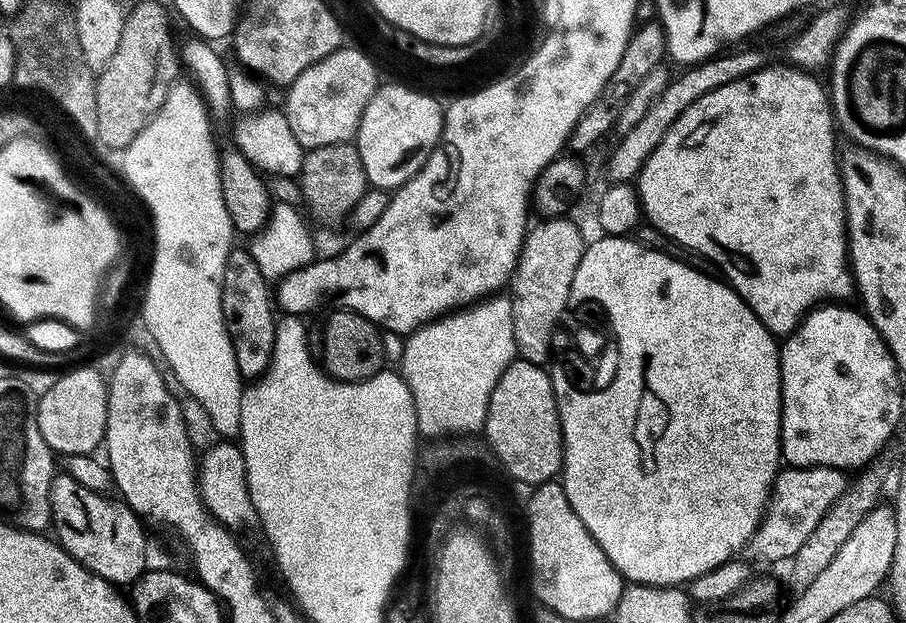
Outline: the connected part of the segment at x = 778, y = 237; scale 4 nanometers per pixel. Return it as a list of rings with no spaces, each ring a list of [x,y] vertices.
[[[784,62],[771,64],[726,86],[718,86],[718,90],[710,90],[710,94],[702,94],[698,102],[686,106],[686,110],[678,114],[674,126],[666,130],[666,138],[658,142],[654,154],[646,158],[640,175],[634,181],[634,187],[640,195],[643,219],[663,234],[669,235],[674,242],[706,257],[712,266],[720,267],[719,275],[746,301],[750,310],[754,310],[762,326],[766,326],[766,330],[770,330],[773,336],[783,338],[789,336],[813,308],[825,302],[847,301],[847,296],[853,295],[854,281],[848,263],[848,227],[844,217],[844,191],[840,181],[838,147],[836,148],[838,132],[829,89],[825,85],[823,88],[813,73],[802,68],[794,68]]]

